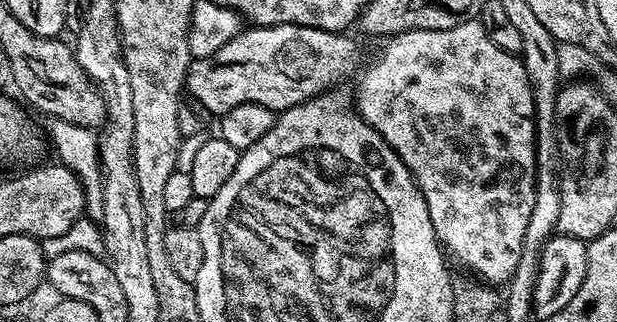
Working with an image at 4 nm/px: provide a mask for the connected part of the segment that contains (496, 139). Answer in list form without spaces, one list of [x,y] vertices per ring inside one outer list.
[[[477,19],[465,20],[463,24],[452,26],[448,30],[408,30],[402,32],[399,36],[389,37],[385,41],[386,49],[382,52],[382,57],[367,70],[362,76],[362,81],[358,84],[358,100],[356,96],[356,111],[366,123],[371,124],[379,134],[384,138],[384,142],[388,142],[388,146],[392,146],[394,153],[400,157],[404,162],[404,166],[414,175],[414,181],[417,182],[418,188],[422,192],[424,202],[428,206],[428,214],[432,218],[432,226],[434,233],[438,236],[438,243],[442,245],[443,249],[451,257],[455,256],[462,264],[467,264],[471,268],[469,271],[473,273],[479,281],[485,282],[490,286],[499,286],[498,284],[505,285],[510,277],[516,270],[517,263],[520,259],[521,243],[524,240],[524,232],[527,229],[528,218],[531,217],[533,202],[536,201],[536,186],[537,186],[537,158],[535,156],[535,113],[534,113],[534,98],[533,91],[530,89],[528,74],[525,73],[525,66],[522,64],[521,59],[513,52],[505,52],[500,50],[500,46],[496,46],[496,42],[492,42],[492,38],[486,33],[485,26],[482,25]]]

